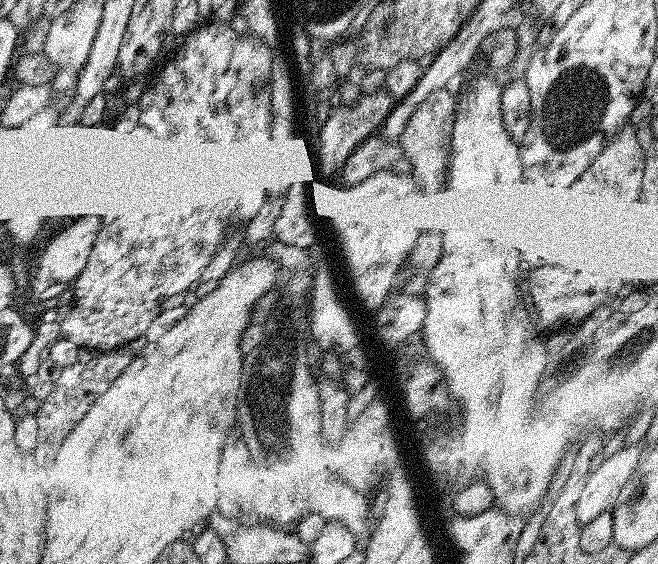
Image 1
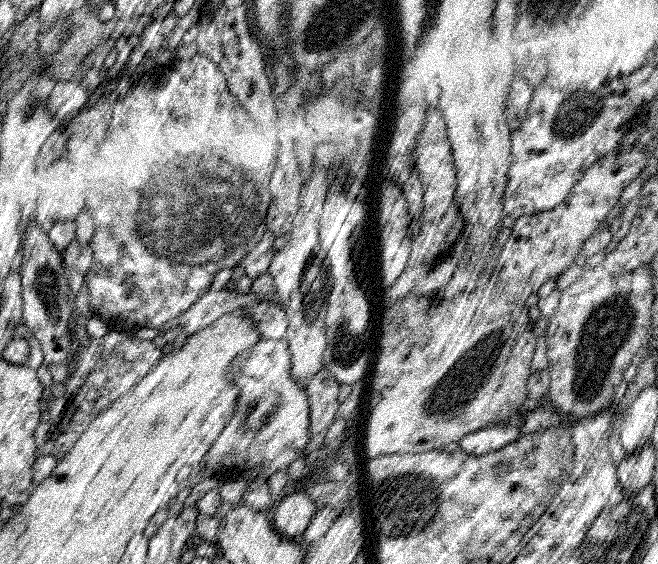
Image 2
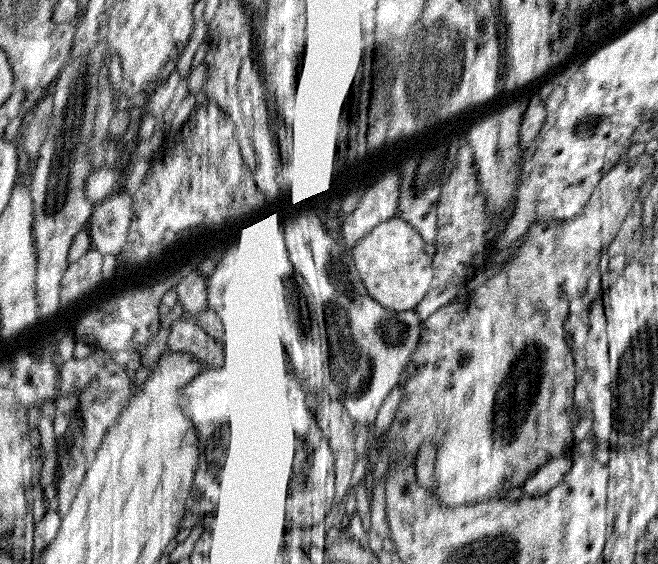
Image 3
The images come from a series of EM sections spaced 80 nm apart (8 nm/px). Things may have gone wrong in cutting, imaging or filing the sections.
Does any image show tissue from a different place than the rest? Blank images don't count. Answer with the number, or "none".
none

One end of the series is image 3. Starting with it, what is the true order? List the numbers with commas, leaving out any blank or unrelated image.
3, 2, 1

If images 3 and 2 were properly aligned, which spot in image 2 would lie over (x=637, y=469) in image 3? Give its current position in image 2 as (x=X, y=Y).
(x=587, y=451)

